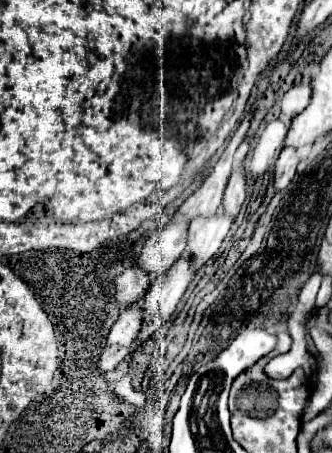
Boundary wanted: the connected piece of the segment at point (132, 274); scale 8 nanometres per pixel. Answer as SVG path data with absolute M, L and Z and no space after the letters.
M127 268L117 280L115 280L115 298L121 308L129 308L137 304L149 288L149 276L143 274L141 268Z

